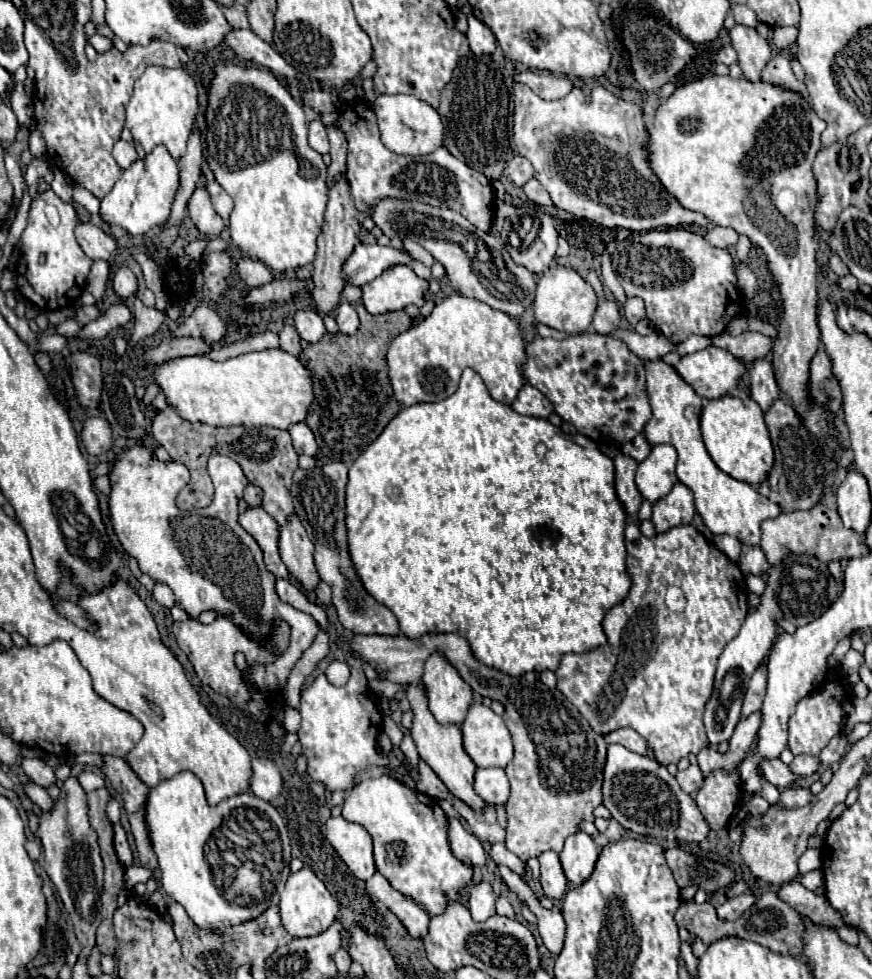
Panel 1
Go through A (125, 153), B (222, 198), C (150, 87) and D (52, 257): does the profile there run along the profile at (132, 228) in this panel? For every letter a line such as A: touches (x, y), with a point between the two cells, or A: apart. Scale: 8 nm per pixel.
A: touches (131, 164)
B: apart
C: touches (166, 148)
D: apart

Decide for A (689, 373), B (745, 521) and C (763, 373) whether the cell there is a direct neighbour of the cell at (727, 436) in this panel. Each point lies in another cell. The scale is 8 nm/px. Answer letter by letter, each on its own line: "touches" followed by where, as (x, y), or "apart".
A: touches (718, 397)
B: touches (711, 456)
C: touches (758, 404)

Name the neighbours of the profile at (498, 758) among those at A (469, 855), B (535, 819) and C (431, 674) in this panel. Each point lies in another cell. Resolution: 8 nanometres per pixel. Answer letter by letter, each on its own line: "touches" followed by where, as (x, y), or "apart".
A: apart
B: touches (511, 739)
C: touches (466, 714)

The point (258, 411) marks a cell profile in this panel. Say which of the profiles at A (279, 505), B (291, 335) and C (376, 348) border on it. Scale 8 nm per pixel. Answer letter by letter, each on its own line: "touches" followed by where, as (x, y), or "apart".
A: touches (223, 426)
B: touches (288, 353)
C: touches (312, 390)

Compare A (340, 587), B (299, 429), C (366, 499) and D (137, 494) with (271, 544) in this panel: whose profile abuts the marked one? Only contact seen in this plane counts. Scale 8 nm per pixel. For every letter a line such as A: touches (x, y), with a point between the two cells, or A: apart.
A: apart
B: apart
C: apart
D: touches (259, 547)

